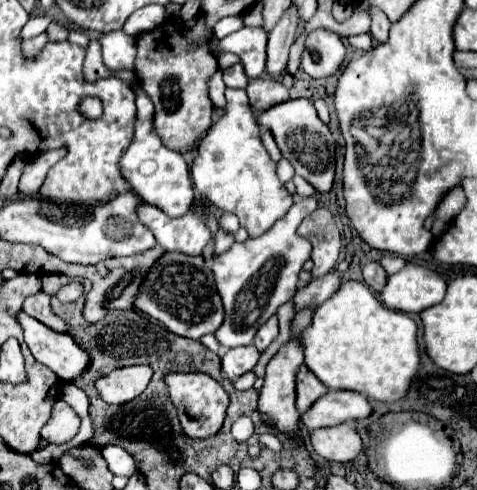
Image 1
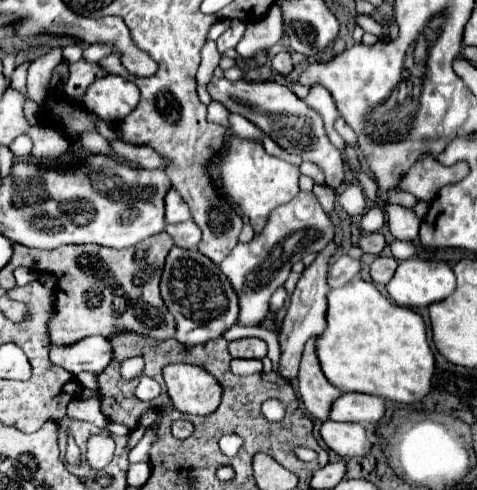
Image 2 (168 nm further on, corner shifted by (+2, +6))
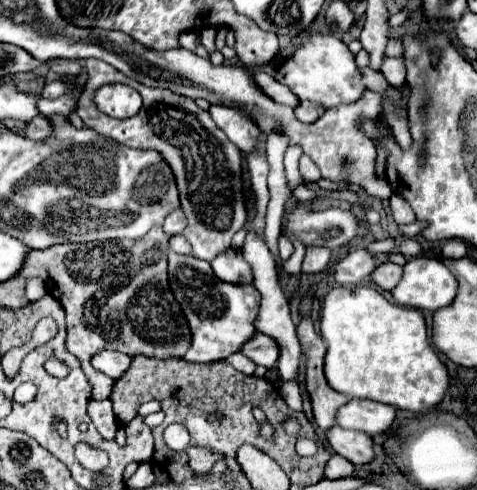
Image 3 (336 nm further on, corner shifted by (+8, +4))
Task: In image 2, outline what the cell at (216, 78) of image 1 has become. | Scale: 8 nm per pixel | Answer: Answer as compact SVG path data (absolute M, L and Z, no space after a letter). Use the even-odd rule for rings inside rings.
M230 113L230 130L238 137L250 137L252 141L262 141L262 131L256 125L250 125L250 121L246 121L242 115Z

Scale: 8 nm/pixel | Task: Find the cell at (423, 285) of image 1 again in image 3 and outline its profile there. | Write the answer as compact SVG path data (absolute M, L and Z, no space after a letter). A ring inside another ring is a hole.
M426 255L410 257L408 263L404 265L402 281L392 289L392 297L394 297L394 301L398 305L416 307L416 309L428 309L428 311L436 311L436 309L448 307L454 301L456 293L458 293L456 277L448 271L448 267L442 261L426 257Z

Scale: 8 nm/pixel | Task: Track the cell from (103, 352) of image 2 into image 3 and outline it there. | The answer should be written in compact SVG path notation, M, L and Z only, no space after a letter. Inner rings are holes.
M102 351L92 359L92 365L112 379L120 379L128 371L130 363L132 359L118 351Z

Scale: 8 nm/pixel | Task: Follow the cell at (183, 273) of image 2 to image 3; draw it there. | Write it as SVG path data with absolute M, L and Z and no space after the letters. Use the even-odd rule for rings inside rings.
M170 253L168 261L170 261L170 265L168 265L170 287L172 287L176 301L182 305L182 311L190 323L190 333L192 333L192 347L184 355L184 359L190 363L212 363L212 361L224 359L232 353L238 353L240 347L248 339L252 339L252 335L256 335L254 321L256 321L258 309L260 309L260 293L250 285L232 285L232 283L224 283L224 281L216 279L208 261L200 261L196 257L186 257L186 255L178 255L178 253Z

